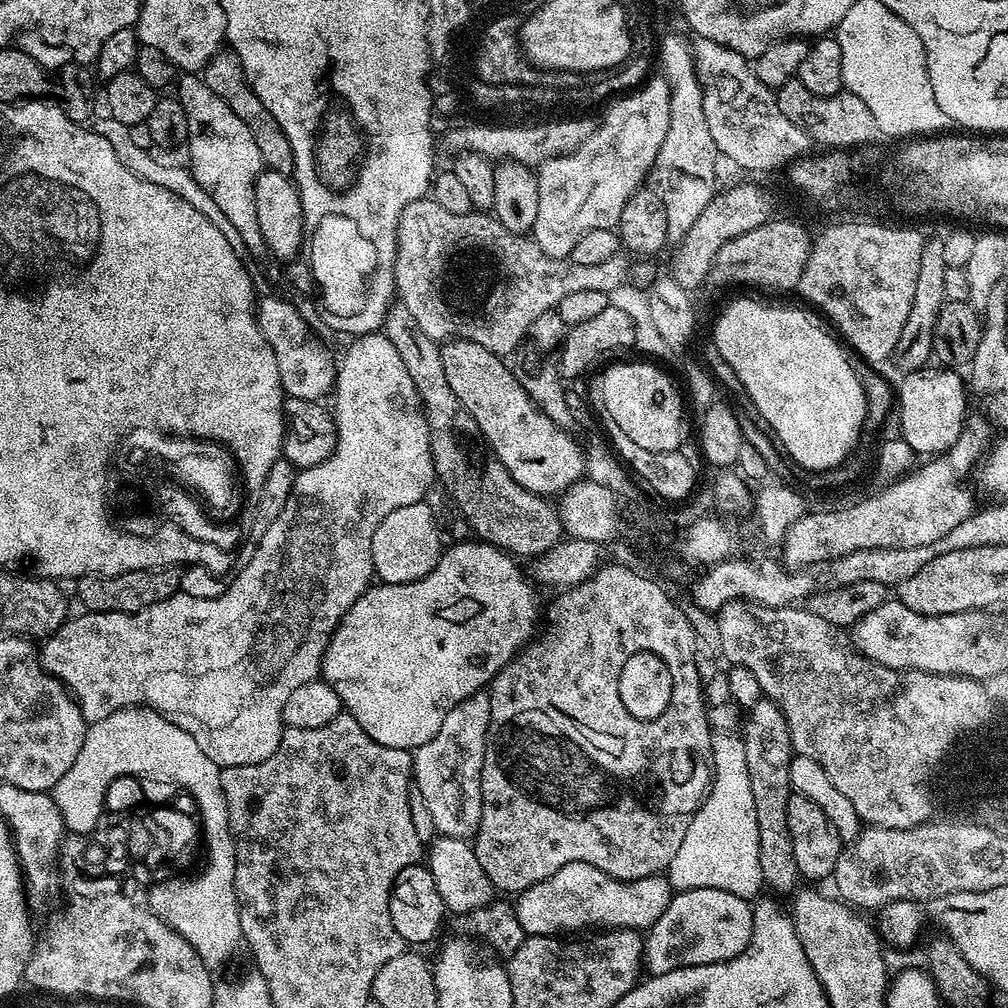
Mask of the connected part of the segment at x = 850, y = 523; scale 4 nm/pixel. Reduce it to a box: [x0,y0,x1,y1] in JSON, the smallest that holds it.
[783,415,993,569]

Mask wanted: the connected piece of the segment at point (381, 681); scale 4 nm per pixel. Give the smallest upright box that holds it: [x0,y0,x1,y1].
[322,538,540,750]

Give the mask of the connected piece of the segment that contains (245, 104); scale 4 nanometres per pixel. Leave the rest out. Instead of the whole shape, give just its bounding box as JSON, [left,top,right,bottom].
[202,50,294,173]

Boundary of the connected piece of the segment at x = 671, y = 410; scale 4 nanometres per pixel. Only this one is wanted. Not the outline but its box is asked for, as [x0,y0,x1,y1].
[604,364,684,451]

